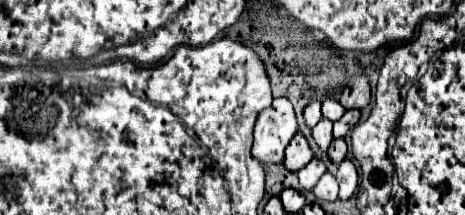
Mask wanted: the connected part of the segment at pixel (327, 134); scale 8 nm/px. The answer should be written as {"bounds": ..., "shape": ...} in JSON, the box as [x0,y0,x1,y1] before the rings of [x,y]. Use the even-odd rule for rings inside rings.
{"bounds":[312,118,332,152],"shape":[[[322,118],[314,128],[312,128],[312,138],[316,140],[316,144],[320,146],[322,152],[328,150],[330,142],[332,142],[332,122]]]}

